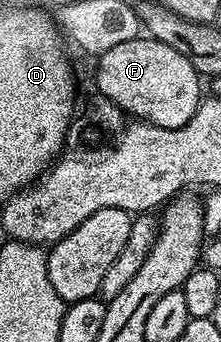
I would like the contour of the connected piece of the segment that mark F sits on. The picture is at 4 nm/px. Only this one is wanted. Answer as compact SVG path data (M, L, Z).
M139 35L128 43L116 43L112 51L101 53L97 61L98 70L94 73L97 92L112 99L112 103L119 105L127 114L135 113L139 122L179 129L192 119L203 100L203 82L190 60L180 55L176 47L168 47L168 43L160 43L155 37Z

